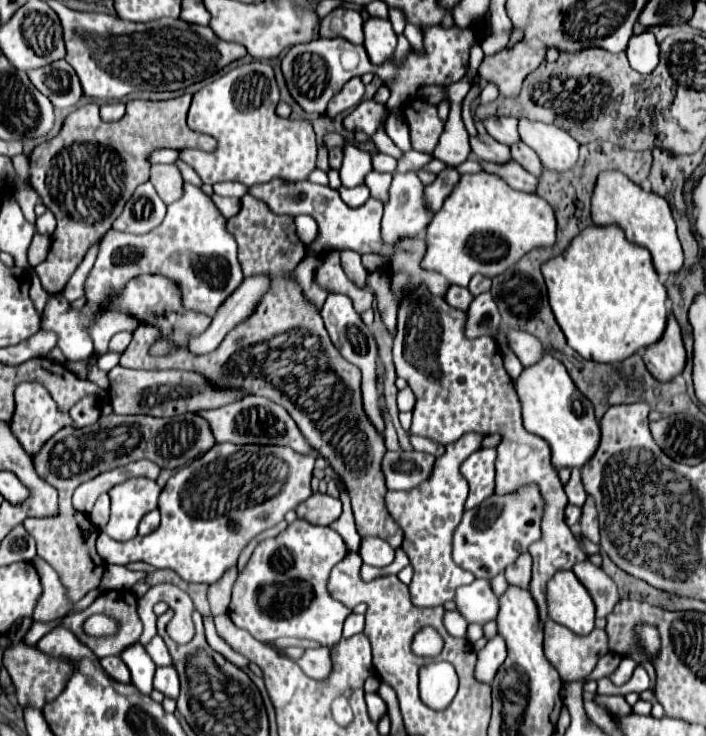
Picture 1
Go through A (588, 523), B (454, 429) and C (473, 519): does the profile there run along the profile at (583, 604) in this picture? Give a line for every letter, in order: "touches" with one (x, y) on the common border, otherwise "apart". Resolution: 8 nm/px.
A: apart
B: touches (545, 590)
C: apart

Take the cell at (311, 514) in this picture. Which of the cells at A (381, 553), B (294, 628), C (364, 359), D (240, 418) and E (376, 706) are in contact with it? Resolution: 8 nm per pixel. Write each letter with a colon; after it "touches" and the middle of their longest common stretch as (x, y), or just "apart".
A: apart
B: touches (312, 523)
C: apart
D: apart
E: apart

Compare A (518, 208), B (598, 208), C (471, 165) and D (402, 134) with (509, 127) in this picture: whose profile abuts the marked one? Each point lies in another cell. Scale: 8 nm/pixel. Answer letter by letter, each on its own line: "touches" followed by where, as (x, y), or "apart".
A: apart
B: apart
C: apart
D: apart

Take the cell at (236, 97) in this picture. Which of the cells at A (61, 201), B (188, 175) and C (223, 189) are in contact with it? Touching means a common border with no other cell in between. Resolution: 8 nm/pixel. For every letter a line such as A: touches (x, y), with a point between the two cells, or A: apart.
A: touches (199, 132)
B: touches (192, 169)
C: touches (232, 180)

